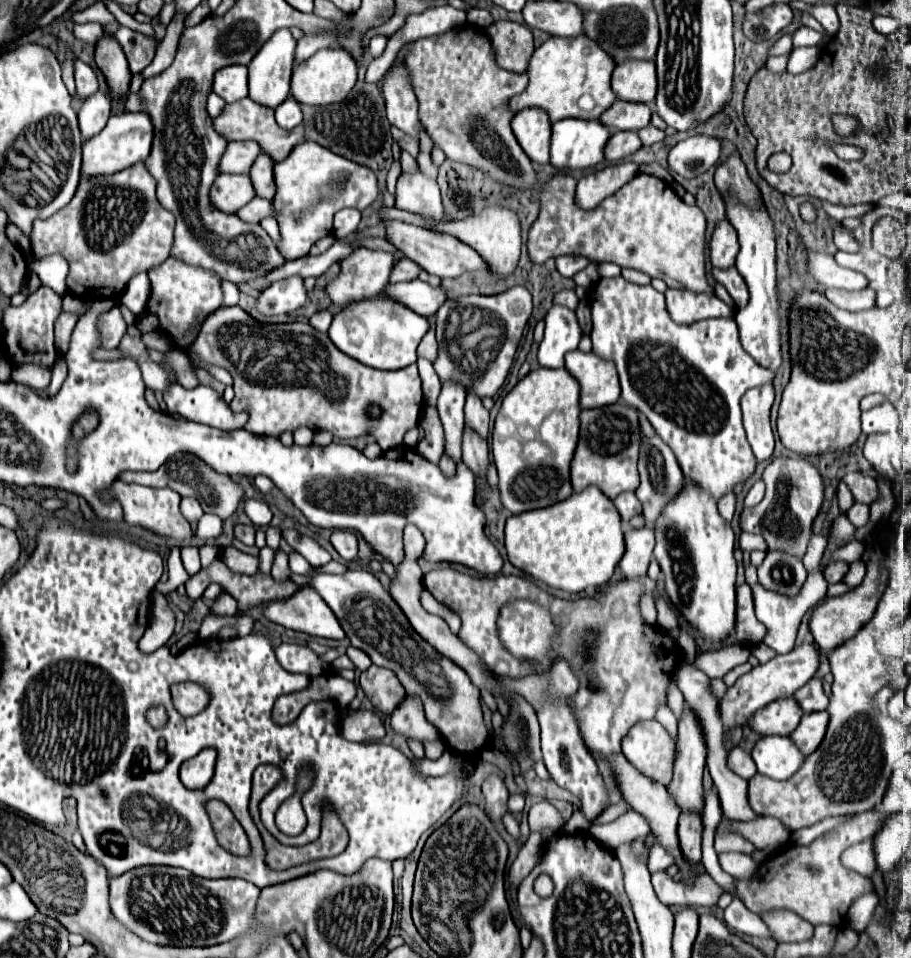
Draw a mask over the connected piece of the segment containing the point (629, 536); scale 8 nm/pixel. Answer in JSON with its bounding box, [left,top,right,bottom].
[620,528,654,580]

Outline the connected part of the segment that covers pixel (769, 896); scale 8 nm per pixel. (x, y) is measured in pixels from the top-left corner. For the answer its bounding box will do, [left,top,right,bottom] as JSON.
[736,812,882,926]

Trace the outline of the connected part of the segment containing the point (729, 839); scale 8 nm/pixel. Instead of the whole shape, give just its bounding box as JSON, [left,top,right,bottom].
[714,836,756,856]

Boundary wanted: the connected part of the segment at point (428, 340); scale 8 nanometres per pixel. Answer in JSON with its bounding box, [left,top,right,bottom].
[418,316,438,360]

